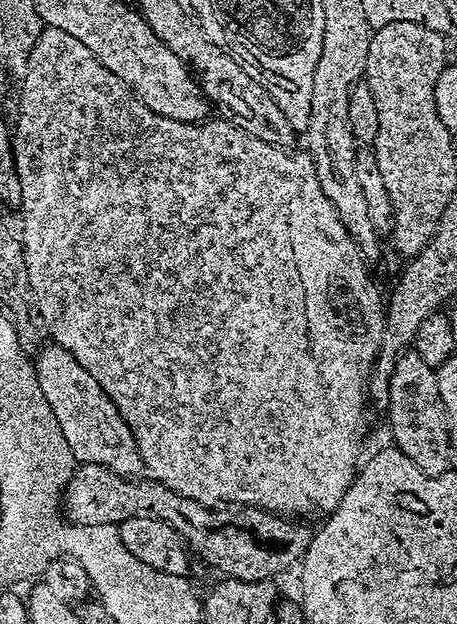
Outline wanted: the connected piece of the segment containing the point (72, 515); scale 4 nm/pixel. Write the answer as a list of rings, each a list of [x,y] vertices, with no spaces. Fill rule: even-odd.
[[[78,464],[75,467],[74,476],[66,485],[64,502],[64,516],[71,524],[112,524],[117,526],[124,523],[128,518],[136,518],[137,516],[160,518],[160,522],[171,524],[193,551],[194,548],[198,551],[204,563],[219,568],[223,572],[221,574],[223,577],[246,582],[278,578],[281,572],[288,571],[293,564],[295,567],[301,561],[302,554],[308,550],[312,535],[312,528],[302,524],[306,522],[295,522],[290,518],[279,518],[277,515],[270,514],[265,517],[267,520],[262,520],[258,524],[259,534],[266,536],[266,540],[261,540],[252,529],[245,528],[242,524],[234,525],[222,520],[221,511],[211,510],[192,498],[184,498],[153,478],[137,480],[128,476],[121,476],[104,466],[96,466],[95,464]]]

